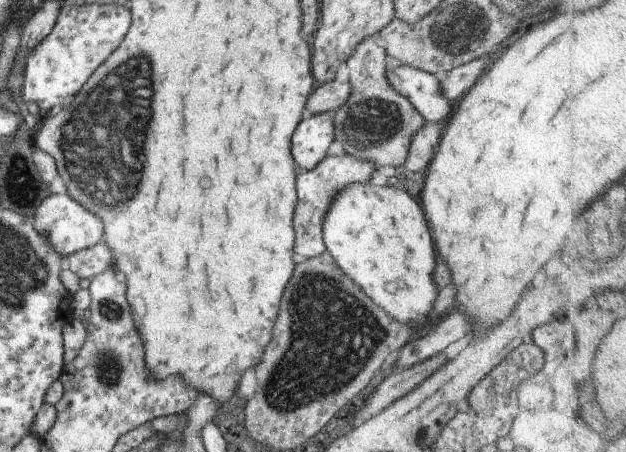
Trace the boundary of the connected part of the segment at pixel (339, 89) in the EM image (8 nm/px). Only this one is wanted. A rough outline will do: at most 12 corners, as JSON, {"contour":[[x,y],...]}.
{"contour":[[348,81],[320,84],[308,96],[311,116],[332,115],[349,93]]}

